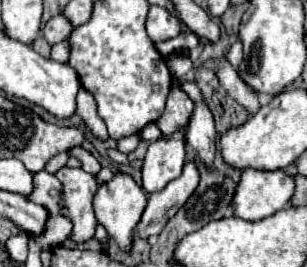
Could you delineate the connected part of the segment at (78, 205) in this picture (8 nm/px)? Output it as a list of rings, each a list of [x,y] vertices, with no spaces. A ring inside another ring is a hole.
[[[63,166],[55,174],[63,184],[63,214],[73,220],[73,240],[85,242],[95,234],[97,218],[93,212],[93,194],[97,178],[81,168]]]

